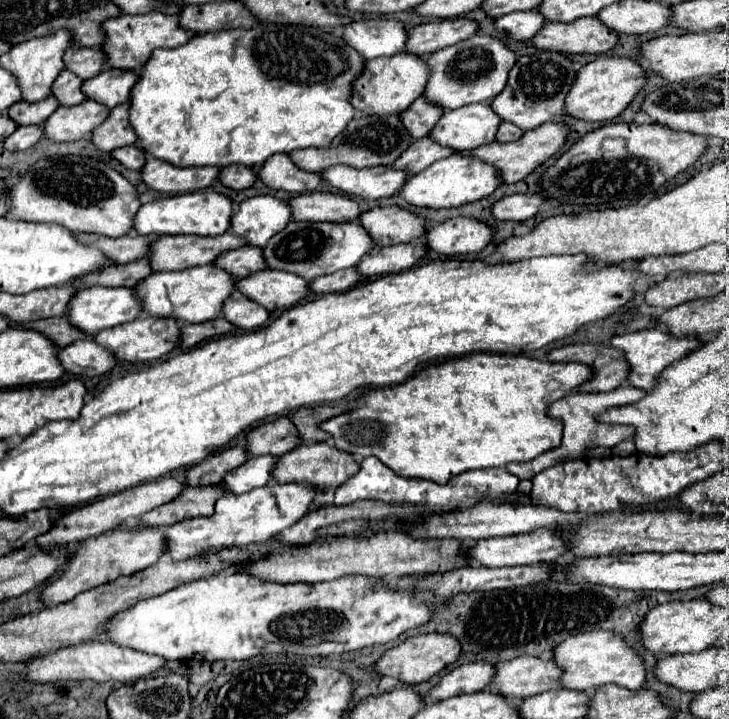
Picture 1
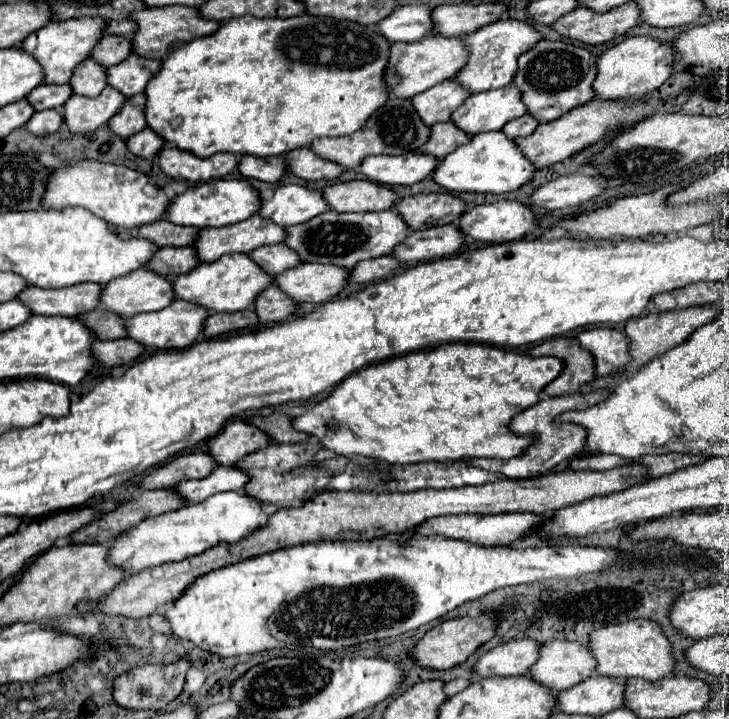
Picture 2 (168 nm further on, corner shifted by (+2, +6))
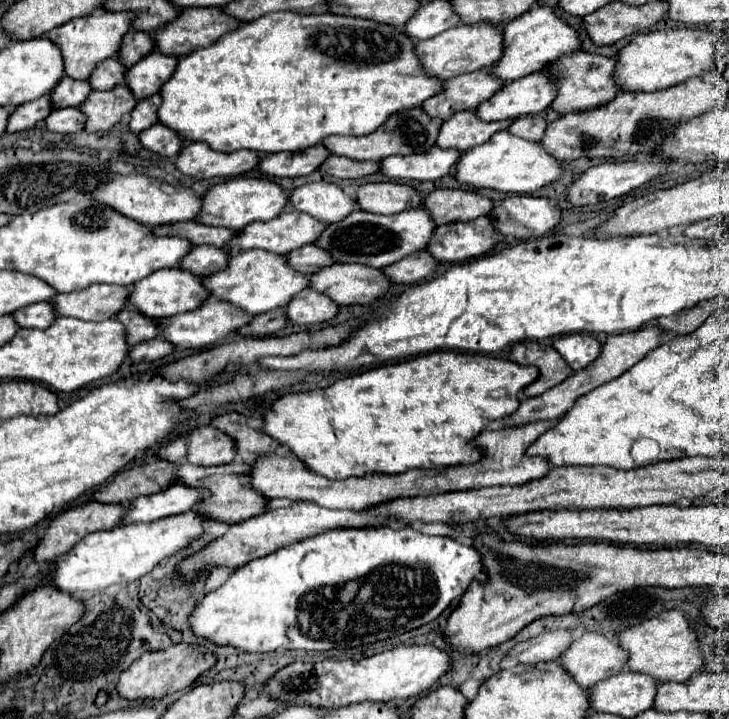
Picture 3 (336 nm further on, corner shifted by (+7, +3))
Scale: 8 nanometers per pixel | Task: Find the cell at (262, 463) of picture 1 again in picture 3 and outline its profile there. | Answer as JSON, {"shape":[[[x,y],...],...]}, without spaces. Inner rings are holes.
{"shape":[[[175,483],[173,487],[167,487],[167,491],[143,495],[131,503],[131,509],[125,515],[125,523],[153,521],[177,515],[181,511],[189,511],[189,507],[195,507],[199,501],[209,497],[211,491],[207,487],[189,487],[185,483]]]}

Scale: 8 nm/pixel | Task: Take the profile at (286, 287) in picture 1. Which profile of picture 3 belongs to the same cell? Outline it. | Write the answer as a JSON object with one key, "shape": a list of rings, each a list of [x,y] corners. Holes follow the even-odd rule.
{"shape":[[[335,263],[313,273],[309,287],[327,295],[337,305],[355,305],[373,303],[387,291],[389,281],[385,281],[381,269]]]}

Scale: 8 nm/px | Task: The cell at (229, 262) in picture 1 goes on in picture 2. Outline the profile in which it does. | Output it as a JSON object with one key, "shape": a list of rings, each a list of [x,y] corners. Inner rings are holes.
{"shape":[[[286,244],[262,246],[262,248],[254,250],[250,256],[258,264],[262,264],[262,268],[266,272],[272,272],[272,274],[282,274],[282,272],[302,264],[302,260],[298,260],[298,256],[294,256],[294,252],[290,252],[290,248],[286,248]]]}

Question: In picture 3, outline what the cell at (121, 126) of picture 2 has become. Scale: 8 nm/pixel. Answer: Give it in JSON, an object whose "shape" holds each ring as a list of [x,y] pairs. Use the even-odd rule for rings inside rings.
{"shape":[[[159,95],[137,101],[137,105],[131,111],[131,121],[129,121],[129,129],[133,133],[141,133],[143,129],[157,123],[157,115],[155,115],[157,103],[159,103]]]}

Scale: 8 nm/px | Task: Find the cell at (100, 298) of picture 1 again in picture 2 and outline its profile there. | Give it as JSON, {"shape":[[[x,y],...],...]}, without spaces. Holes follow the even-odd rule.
{"shape":[[[148,268],[112,280],[112,284],[106,284],[102,290],[102,304],[122,318],[162,310],[170,306],[172,300],[176,300],[172,280]]]}

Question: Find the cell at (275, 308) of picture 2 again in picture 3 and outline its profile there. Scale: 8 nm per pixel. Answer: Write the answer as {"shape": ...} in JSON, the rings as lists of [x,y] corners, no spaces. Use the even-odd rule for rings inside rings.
{"shape":[[[303,289],[283,309],[287,311],[287,321],[295,325],[323,323],[337,313],[337,305],[313,289]]]}

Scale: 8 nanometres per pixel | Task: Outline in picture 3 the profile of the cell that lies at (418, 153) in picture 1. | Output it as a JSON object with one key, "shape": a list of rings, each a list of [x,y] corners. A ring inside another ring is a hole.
{"shape":[[[473,111],[457,113],[449,121],[441,125],[437,147],[441,149],[455,149],[459,153],[465,153],[469,147],[485,143],[493,133],[507,129],[511,121],[497,121],[497,123],[481,123]]]}

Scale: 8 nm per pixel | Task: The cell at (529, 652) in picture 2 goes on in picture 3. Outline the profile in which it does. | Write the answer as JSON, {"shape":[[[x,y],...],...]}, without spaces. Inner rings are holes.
{"shape":[[[551,631],[539,637],[517,643],[507,651],[507,657],[521,665],[537,665],[543,661],[555,661],[561,651],[573,641],[571,631]]]}

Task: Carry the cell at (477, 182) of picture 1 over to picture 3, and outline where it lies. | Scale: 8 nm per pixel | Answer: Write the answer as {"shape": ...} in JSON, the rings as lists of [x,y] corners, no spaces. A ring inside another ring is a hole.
{"shape":[[[499,131],[495,133],[489,141],[471,147],[465,151],[453,173],[451,173],[461,185],[471,185],[475,189],[495,189],[503,193],[519,193],[519,195],[529,195],[543,185],[551,183],[561,175],[561,163],[555,161],[551,155],[547,155],[539,143],[525,141],[521,137],[511,135],[509,131]]]}

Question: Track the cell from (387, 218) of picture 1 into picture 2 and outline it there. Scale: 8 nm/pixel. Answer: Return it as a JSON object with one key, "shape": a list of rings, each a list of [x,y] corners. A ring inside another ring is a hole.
{"shape":[[[430,192],[402,198],[396,210],[412,230],[426,230],[458,220],[466,210],[466,202],[450,192]]]}

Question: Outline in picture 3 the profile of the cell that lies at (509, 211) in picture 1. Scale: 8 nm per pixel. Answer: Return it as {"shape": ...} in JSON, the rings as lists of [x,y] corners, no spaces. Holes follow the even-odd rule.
{"shape":[[[625,161],[625,163],[605,163],[605,165],[595,165],[589,167],[581,177],[577,177],[569,187],[567,187],[567,201],[573,207],[581,205],[595,205],[599,201],[609,201],[613,197],[627,195],[631,189],[651,181],[657,177],[669,163],[639,163],[639,161]]]}

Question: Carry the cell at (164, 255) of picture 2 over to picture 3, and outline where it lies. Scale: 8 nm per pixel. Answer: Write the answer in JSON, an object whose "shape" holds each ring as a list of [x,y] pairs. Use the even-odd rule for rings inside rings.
{"shape":[[[199,245],[199,247],[193,247],[179,263],[177,267],[183,269],[183,271],[189,271],[193,275],[199,275],[199,277],[205,277],[209,273],[215,273],[215,271],[221,271],[225,265],[227,265],[229,257],[213,247],[213,245]]]}

